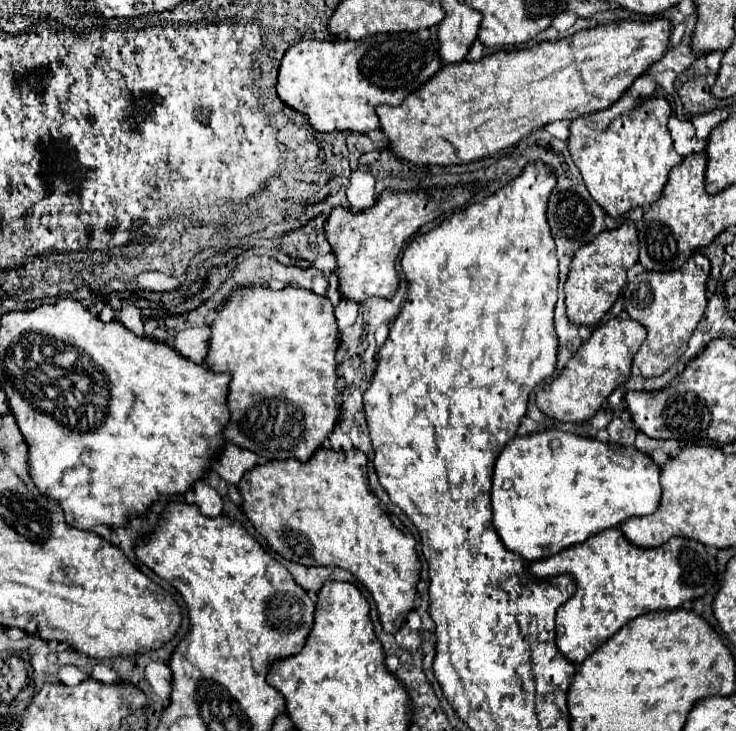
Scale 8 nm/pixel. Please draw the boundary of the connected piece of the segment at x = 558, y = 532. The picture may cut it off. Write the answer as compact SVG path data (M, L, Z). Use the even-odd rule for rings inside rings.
M550 430L550 432L542 432L542 434L528 434L528 436L516 436L514 440L510 440L504 450L500 452L498 460L496 460L496 466L494 466L494 476L492 476L492 524L502 540L502 544L514 552L514 554L520 554L524 560L542 560L542 558L548 558L552 554L558 554L560 550L568 548L568 546L574 546L574 544L580 544L584 542L586 538L606 530L606 528L616 528L618 524L622 524L626 518L632 518L632 516L648 516L656 510L658 502L660 502L660 474L658 474L658 466L650 460L648 454L644 452L638 452L638 454L632 454L628 452L624 446L616 446L616 444L602 444L598 440L592 440L592 438L582 438L582 436L576 436L576 434L570 434L570 432L560 432L560 430Z

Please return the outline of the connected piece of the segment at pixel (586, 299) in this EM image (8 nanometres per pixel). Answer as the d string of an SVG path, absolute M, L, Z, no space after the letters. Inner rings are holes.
M626 220L620 228L598 234L590 244L582 246L570 264L568 280L564 284L566 314L576 326L596 326L612 308L626 284L626 272L638 262L638 236L636 226Z

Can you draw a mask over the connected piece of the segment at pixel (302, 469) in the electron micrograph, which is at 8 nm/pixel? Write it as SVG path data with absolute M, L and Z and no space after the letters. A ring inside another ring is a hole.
M318 448L308 462L290 458L254 466L242 476L238 490L242 496L242 510L246 518L254 524L256 532L276 554L304 566L338 566L352 572L356 580L360 580L372 594L384 632L394 634L406 622L406 614L414 608L420 562L414 550L414 536L408 536L406 532L396 528L390 522L390 516L386 516L384 508L380 508L380 500L372 494L368 486L366 464L368 458L358 448Z

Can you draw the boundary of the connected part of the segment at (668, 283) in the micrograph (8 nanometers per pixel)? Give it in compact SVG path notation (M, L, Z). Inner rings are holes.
M694 254L680 270L674 272L642 272L630 282L624 296L624 310L636 322L640 322L648 336L640 350L634 356L634 364L638 366L644 378L662 376L676 360L686 352L688 340L696 330L704 308L706 308L706 280L710 276L710 262L702 254Z

